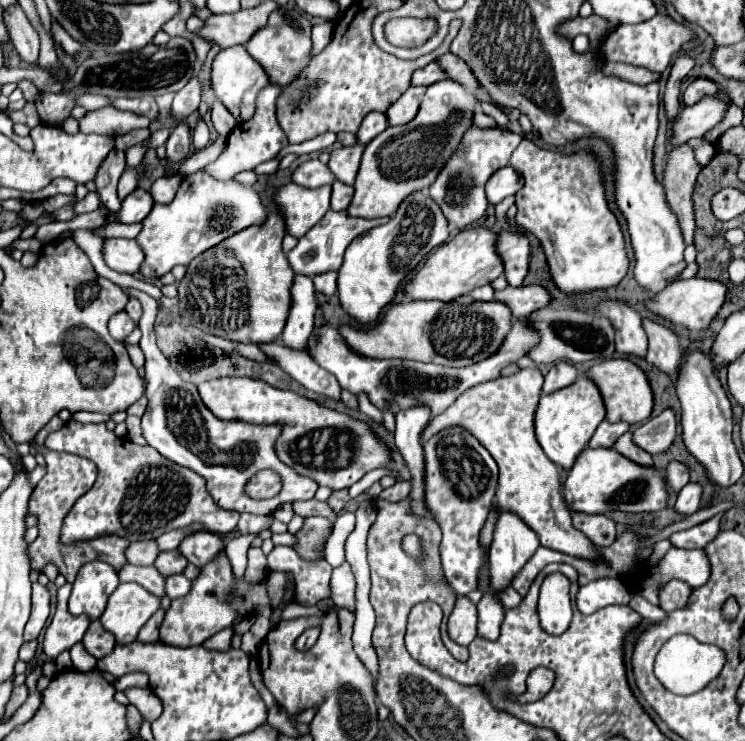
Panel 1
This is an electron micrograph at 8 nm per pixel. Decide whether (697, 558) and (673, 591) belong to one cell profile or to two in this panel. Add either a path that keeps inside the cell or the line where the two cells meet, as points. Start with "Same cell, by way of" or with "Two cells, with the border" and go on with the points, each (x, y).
Two cells, with the border (659, 606), (660, 590), (668, 582), (681, 580), (689, 584), (693, 589)

